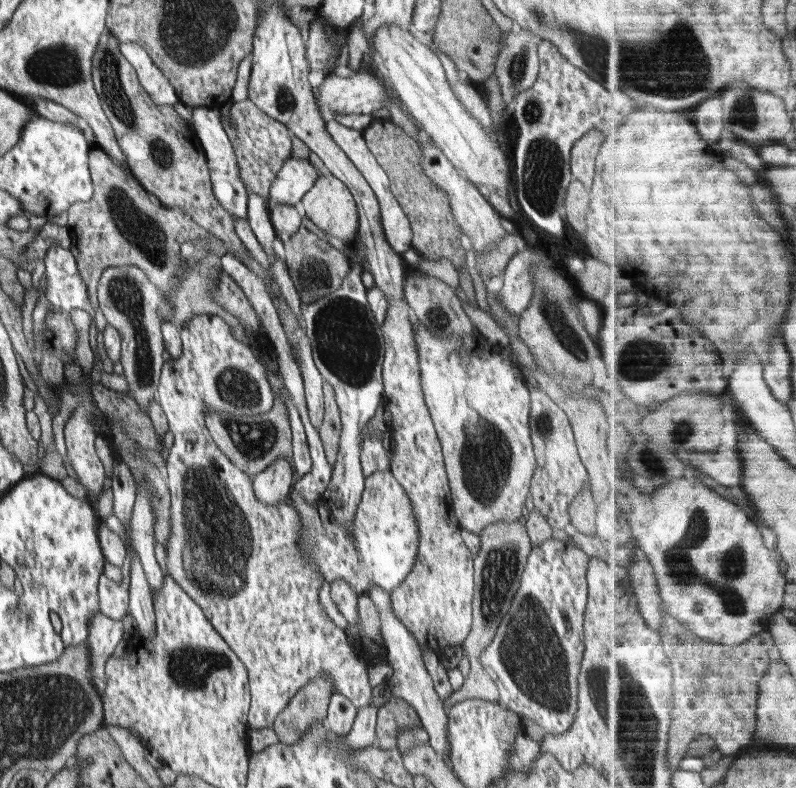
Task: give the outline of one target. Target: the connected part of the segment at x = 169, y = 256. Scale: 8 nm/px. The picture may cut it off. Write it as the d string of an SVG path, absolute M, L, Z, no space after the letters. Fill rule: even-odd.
M93 146L89 152L89 168L90 176L92 176L92 184L94 184L94 195L92 199L84 202L72 203L67 210L68 220L66 226L69 227L70 238L72 242L70 245L70 252L76 260L78 272L82 274L82 280L88 288L88 296L90 296L90 304L94 310L98 310L99 300L97 298L96 290L100 277L106 268L116 267L119 265L134 265L142 268L148 276L148 280L152 284L156 284L160 292L161 298L166 298L170 294L170 303L172 304L171 320L178 327L188 325L195 317L201 315L217 315L230 324L234 338L249 344L249 339L245 334L245 330L240 321L222 307L218 301L214 301L212 290L220 278L220 272L223 270L221 259L227 256L228 249L226 244L214 235L210 234L205 228L202 228L190 215L186 214L180 207L164 207L159 202L156 202L152 195L136 180L136 177L130 172L126 171L122 165L113 161L106 152L102 149ZM194 242L202 242L206 246L206 257L200 257L194 268L186 272L184 271L184 259L180 257L180 248L183 244Z

